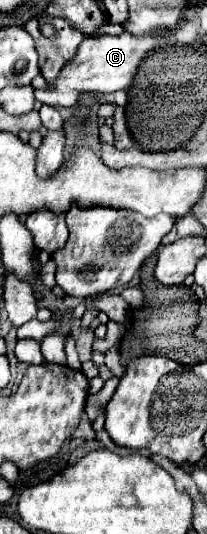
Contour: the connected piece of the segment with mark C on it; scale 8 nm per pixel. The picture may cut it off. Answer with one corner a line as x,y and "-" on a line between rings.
183,24
169,36
133,36
129,32
123,32
118,36
99,36
99,38
91,38
87,36
79,50
75,52
75,56
63,66
61,74
53,80
53,82
47,82
47,88
39,88
34,91
35,98
43,104
49,104
49,106
63,106
63,108
69,108
69,106
75,106
77,98
83,94
83,92
103,92
103,94
111,94
111,92
117,92
117,90
127,90
131,86
131,80
141,64
141,60
155,48
155,46
161,46
161,44
181,44
183,42

